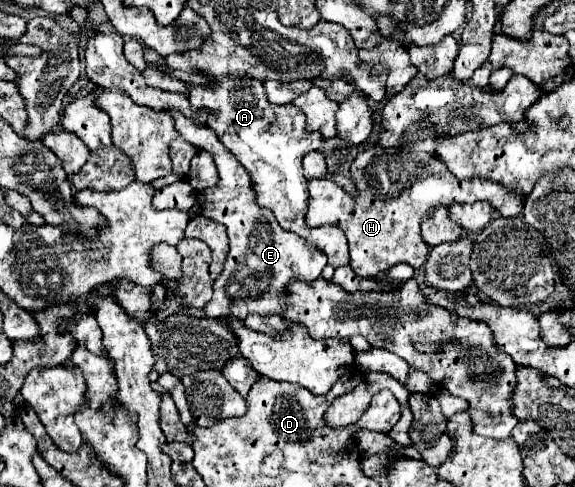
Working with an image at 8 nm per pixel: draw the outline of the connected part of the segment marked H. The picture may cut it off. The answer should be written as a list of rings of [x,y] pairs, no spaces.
[[[373,145],[359,151],[355,163],[359,163],[359,179],[353,177],[357,195],[349,195],[349,191],[331,179],[309,179],[309,211],[305,221],[309,227],[335,225],[345,233],[351,247],[351,269],[359,277],[375,277],[395,263],[407,263],[413,269],[419,269],[429,253],[419,227],[425,215],[433,213],[433,207],[489,201],[503,217],[515,217],[523,209],[523,199],[513,195],[513,191],[491,179],[477,177],[461,181],[431,153]]]

